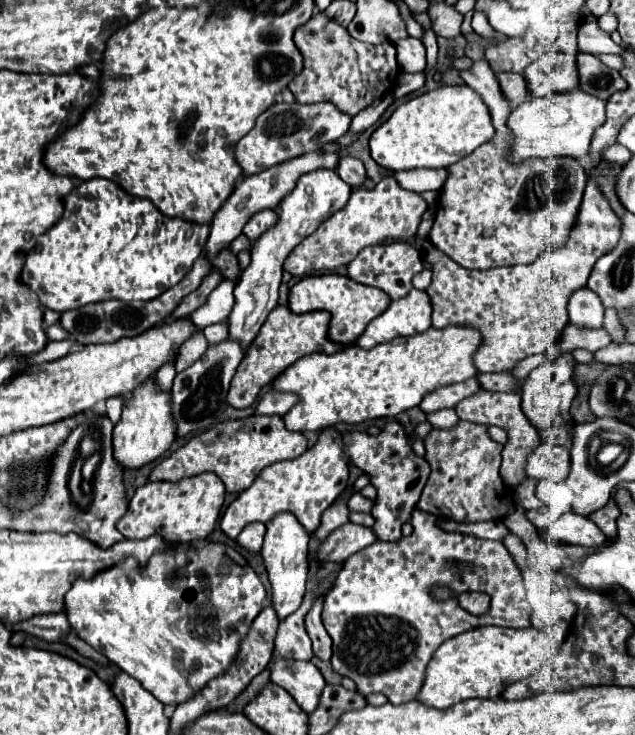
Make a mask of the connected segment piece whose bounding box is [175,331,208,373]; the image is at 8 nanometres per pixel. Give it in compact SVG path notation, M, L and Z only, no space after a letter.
M196 332L188 340L186 340L180 347L178 357L175 361L175 369L180 373L184 371L188 365L192 365L194 361L198 361L208 349L208 341L203 332Z

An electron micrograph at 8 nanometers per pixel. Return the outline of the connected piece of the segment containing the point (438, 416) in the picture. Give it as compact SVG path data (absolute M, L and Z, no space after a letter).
M442 409L442 411L430 413L430 415L426 415L426 419L434 429L446 429L446 427L450 429L454 423L458 423L454 409Z

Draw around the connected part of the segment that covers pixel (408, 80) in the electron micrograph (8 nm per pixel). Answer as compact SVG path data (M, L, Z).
M420 71L420 73L402 73L400 79L398 79L398 87L394 91L394 97L400 99L416 89L420 89L424 85L424 79L426 79L426 73Z

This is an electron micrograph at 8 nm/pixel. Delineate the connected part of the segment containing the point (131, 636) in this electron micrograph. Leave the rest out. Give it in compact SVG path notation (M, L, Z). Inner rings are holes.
M204 543L204 545L192 545L192 547L178 547L172 553L156 553L148 559L146 565L140 565L136 559L128 557L100 573L96 573L92 579L76 579L72 583L72 589L66 593L64 597L64 613L68 617L68 623L72 627L72 631L76 631L76 635L80 639L84 639L88 645L92 645L94 649L98 649L100 653L104 653L114 665L118 665L124 673L128 673L130 677L138 679L142 683L142 687L146 691L150 691L160 703L164 705L178 705L180 701L186 701L188 697L192 697L198 689L202 689L212 677L216 677L218 673L224 673L224 669L228 669L240 649L240 641L246 637L252 621L256 619L256 615L262 611L266 601L266 591L264 585L260 583L258 575L252 571L252 567L248 565L238 565L234 559L230 559L224 551L224 547L220 543Z

